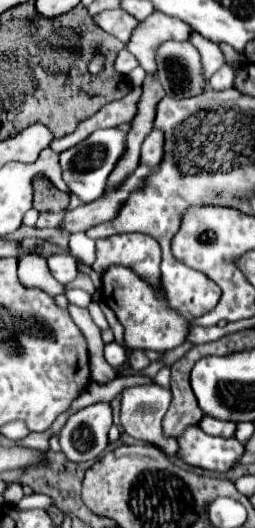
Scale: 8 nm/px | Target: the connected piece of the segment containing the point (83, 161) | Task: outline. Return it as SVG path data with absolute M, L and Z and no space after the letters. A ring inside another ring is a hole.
M109 128L109 130L97 130L77 146L65 150L61 154L61 168L63 168L63 180L69 184L71 192L77 194L83 202L101 196L101 192L107 188L109 174L113 172L115 164L125 152L125 144L127 144L127 132L119 128Z

